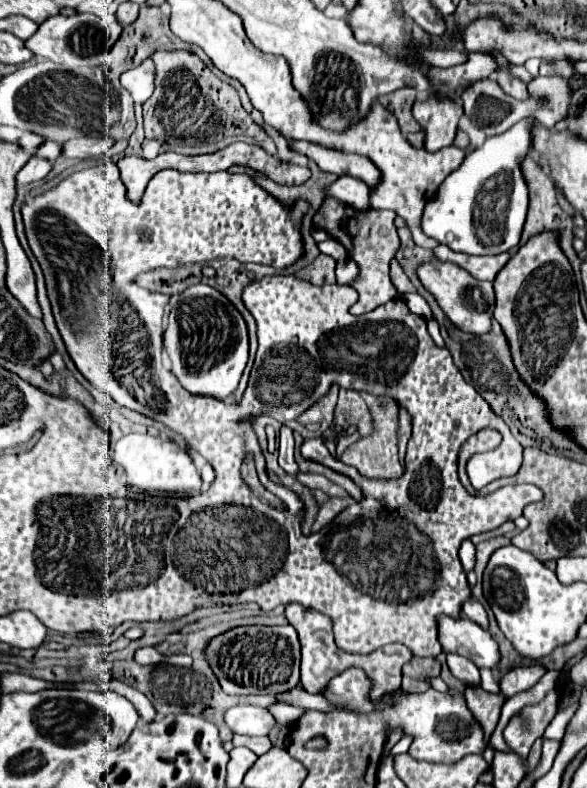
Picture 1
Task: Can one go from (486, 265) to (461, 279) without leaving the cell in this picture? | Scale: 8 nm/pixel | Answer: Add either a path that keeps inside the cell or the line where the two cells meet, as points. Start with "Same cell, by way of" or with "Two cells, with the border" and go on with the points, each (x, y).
Two cells, with the border (436, 257), (441, 262), (450, 262), (464, 268), (477, 280), (493, 283)

